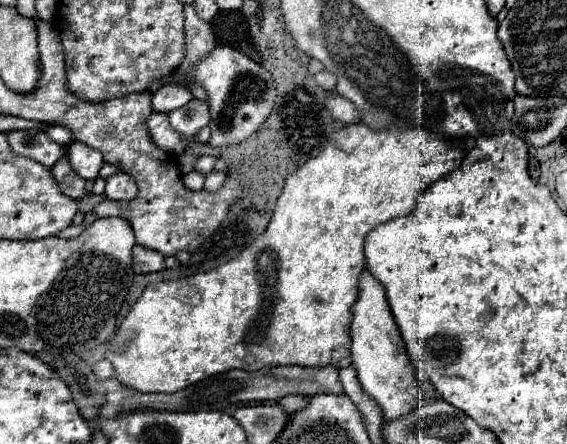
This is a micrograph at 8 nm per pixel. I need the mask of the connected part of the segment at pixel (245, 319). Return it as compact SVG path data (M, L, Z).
M350 124L342 130L338 130L332 138L330 138L330 146L326 146L326 150L322 150L318 156L310 158L304 166L300 166L294 174L290 174L286 178L284 190L278 196L274 214L266 226L266 230L250 244L246 246L236 258L224 262L222 266L204 272L204 274L194 274L188 278L180 278L180 280L168 280L168 282L152 282L146 286L146 290L142 292L142 296L136 300L136 304L132 306L130 314L122 320L120 328L116 330L114 338L110 340L106 358L112 362L114 366L114 376L128 388L138 390L138 392L178 392L194 382L200 382L204 378L210 378L214 374L226 372L226 370L234 370L234 368L244 368L244 370L260 370L260 368L272 368L272 366L290 366L290 364L300 364L300 366L320 366L320 364L332 364L338 368L346 368L350 362L350 322L352 322L352 306L354 306L354 298L358 298L358 280L360 274L366 268L366 260L364 260L364 236L374 230L378 224L384 224L388 220L394 220L398 216L406 216L414 210L416 206L416 198L422 190L426 190L432 182L436 182L438 178L442 178L444 174L456 170L462 162L464 154L458 148L452 148L444 138L428 134L424 130L404 130L400 132L396 126L386 130L370 130L366 124Z

